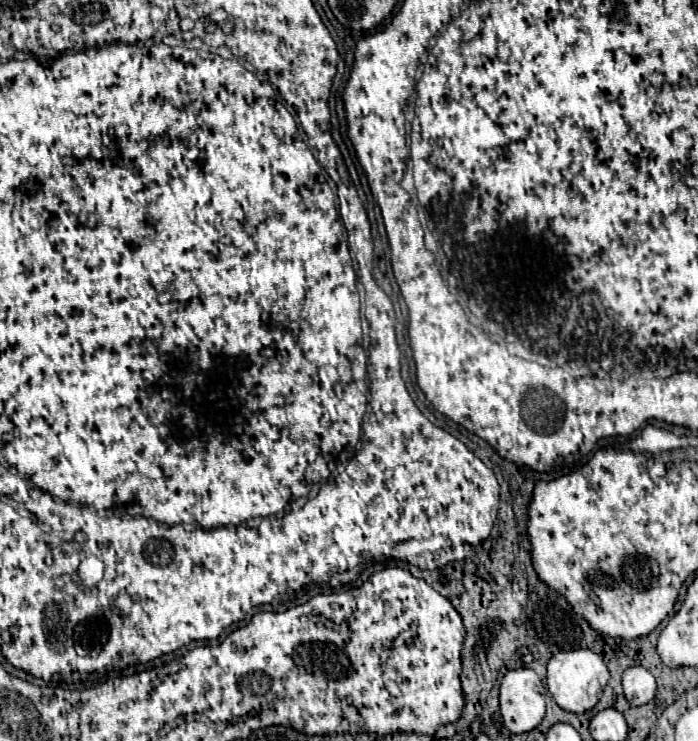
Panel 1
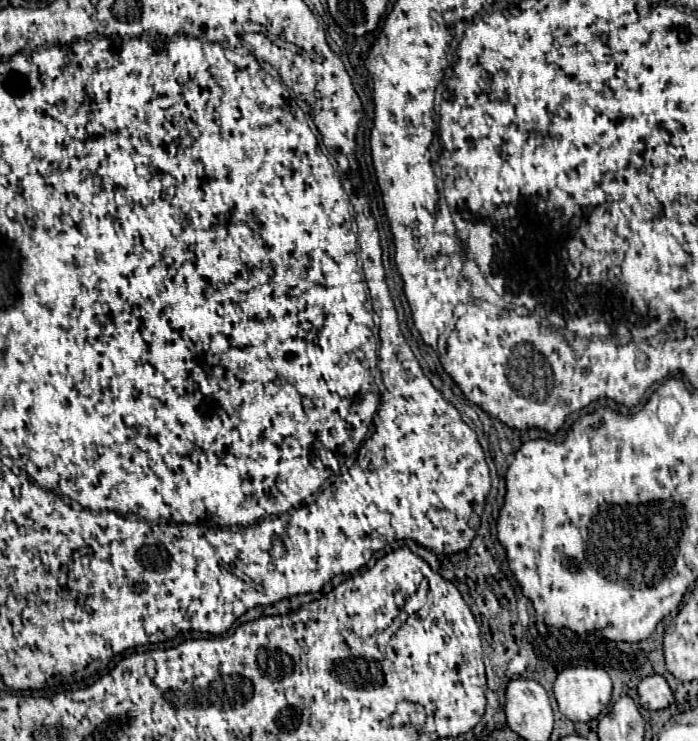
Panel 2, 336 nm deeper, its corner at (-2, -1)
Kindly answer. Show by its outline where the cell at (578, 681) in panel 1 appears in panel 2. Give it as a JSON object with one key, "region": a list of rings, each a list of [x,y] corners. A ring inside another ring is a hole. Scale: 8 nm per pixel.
{"region":[[[567,667],[557,675],[553,693],[567,719],[591,721],[609,705],[611,679],[599,667]]]}

